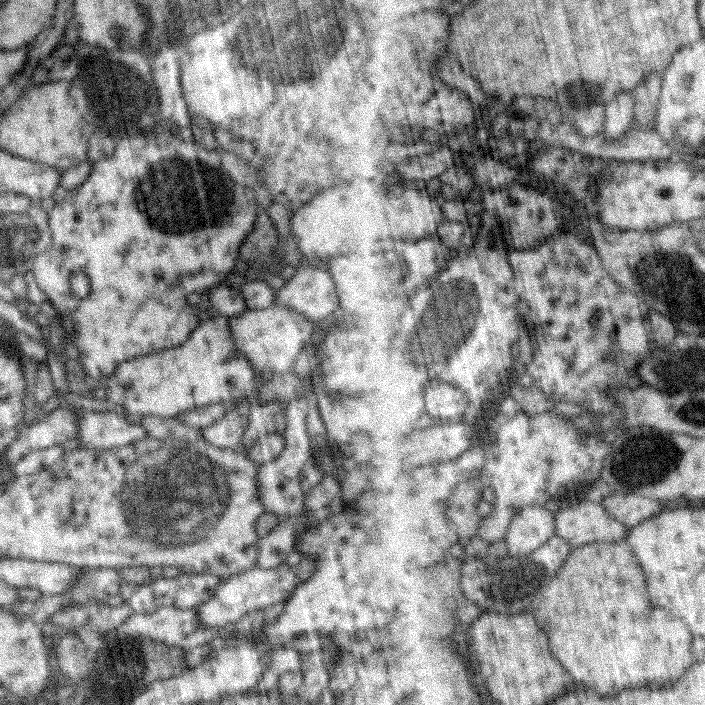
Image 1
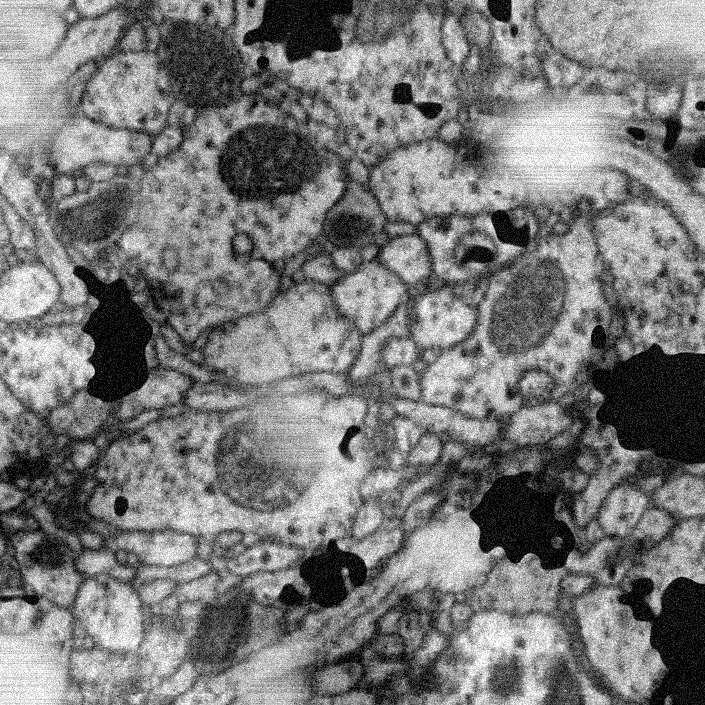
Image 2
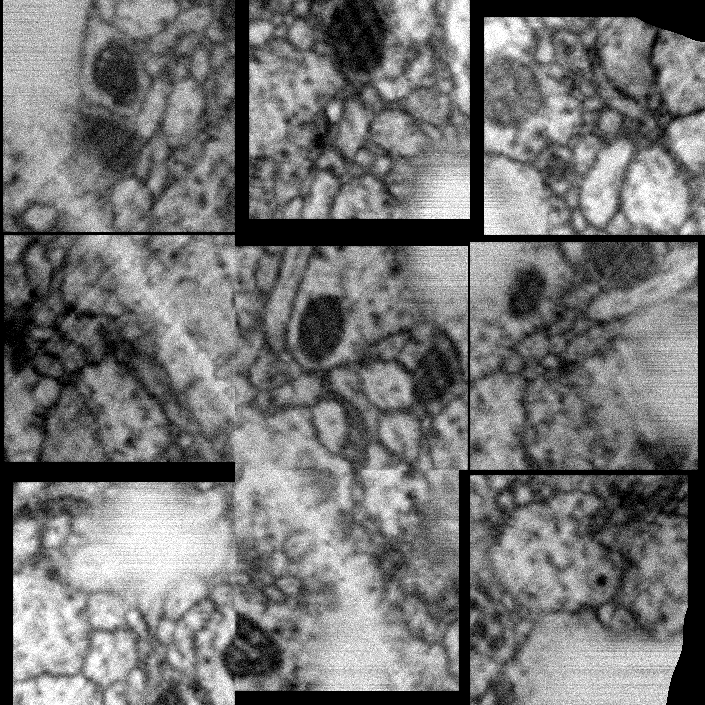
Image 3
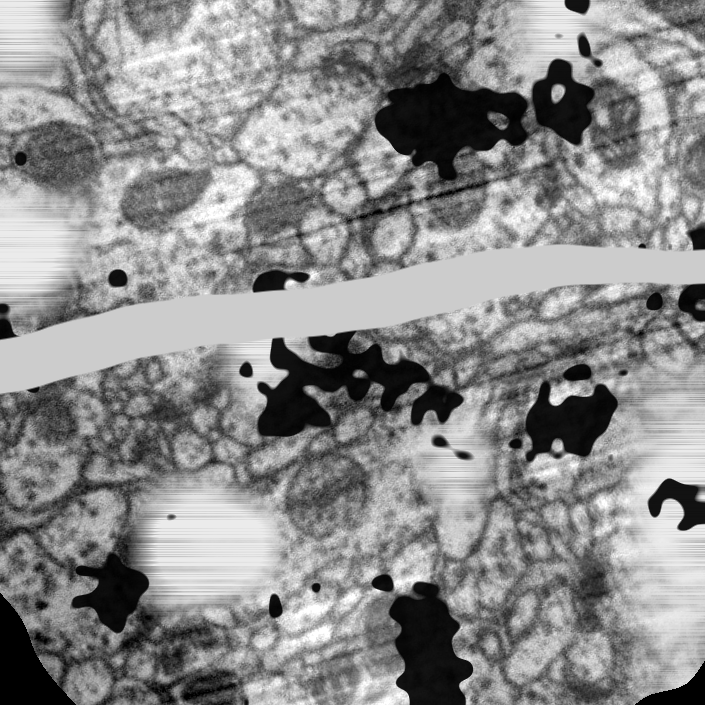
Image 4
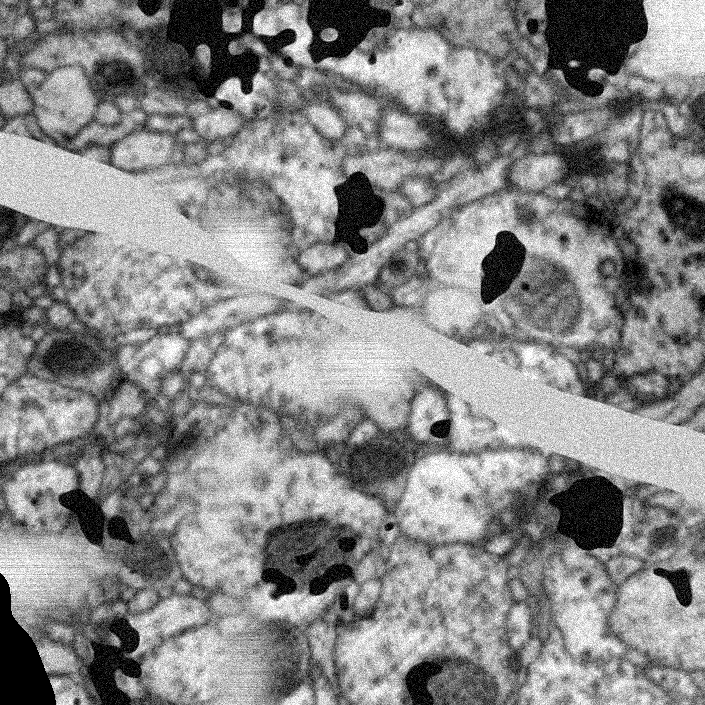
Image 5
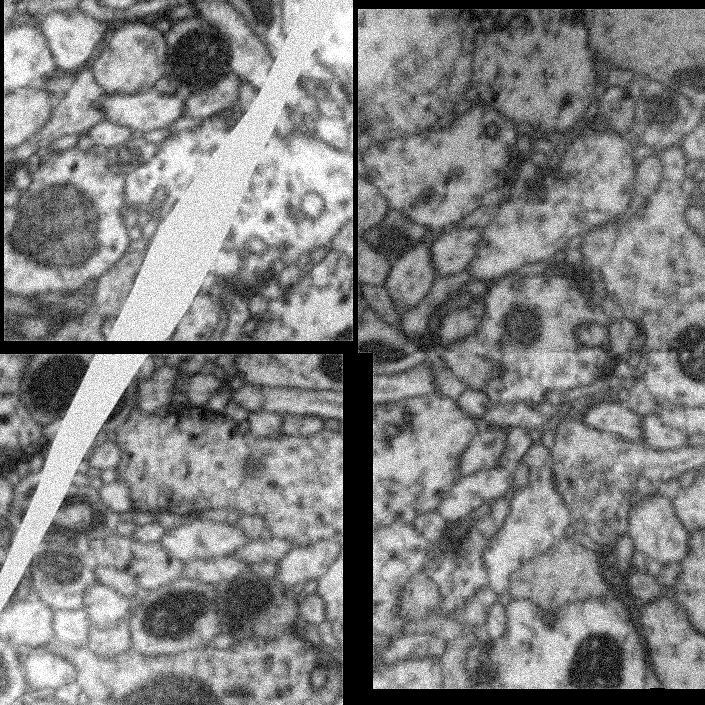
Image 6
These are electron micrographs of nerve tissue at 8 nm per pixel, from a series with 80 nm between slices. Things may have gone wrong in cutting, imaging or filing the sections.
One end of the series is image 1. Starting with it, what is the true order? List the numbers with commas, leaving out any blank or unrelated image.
1, 2, 5, 4, 3, 6

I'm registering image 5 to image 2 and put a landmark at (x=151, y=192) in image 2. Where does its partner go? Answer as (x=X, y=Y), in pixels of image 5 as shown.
(x=183, y=558)

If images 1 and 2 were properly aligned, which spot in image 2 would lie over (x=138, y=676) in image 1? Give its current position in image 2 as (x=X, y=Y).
(x=235, y=645)

